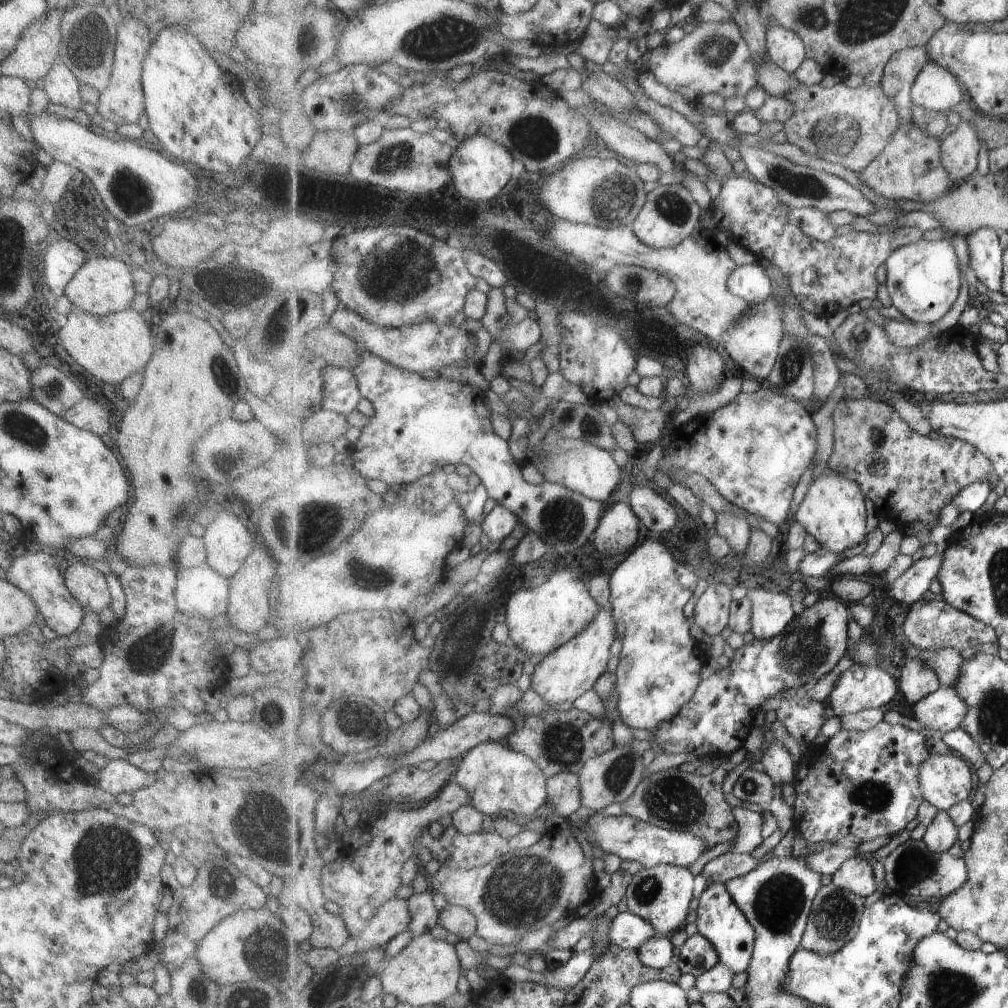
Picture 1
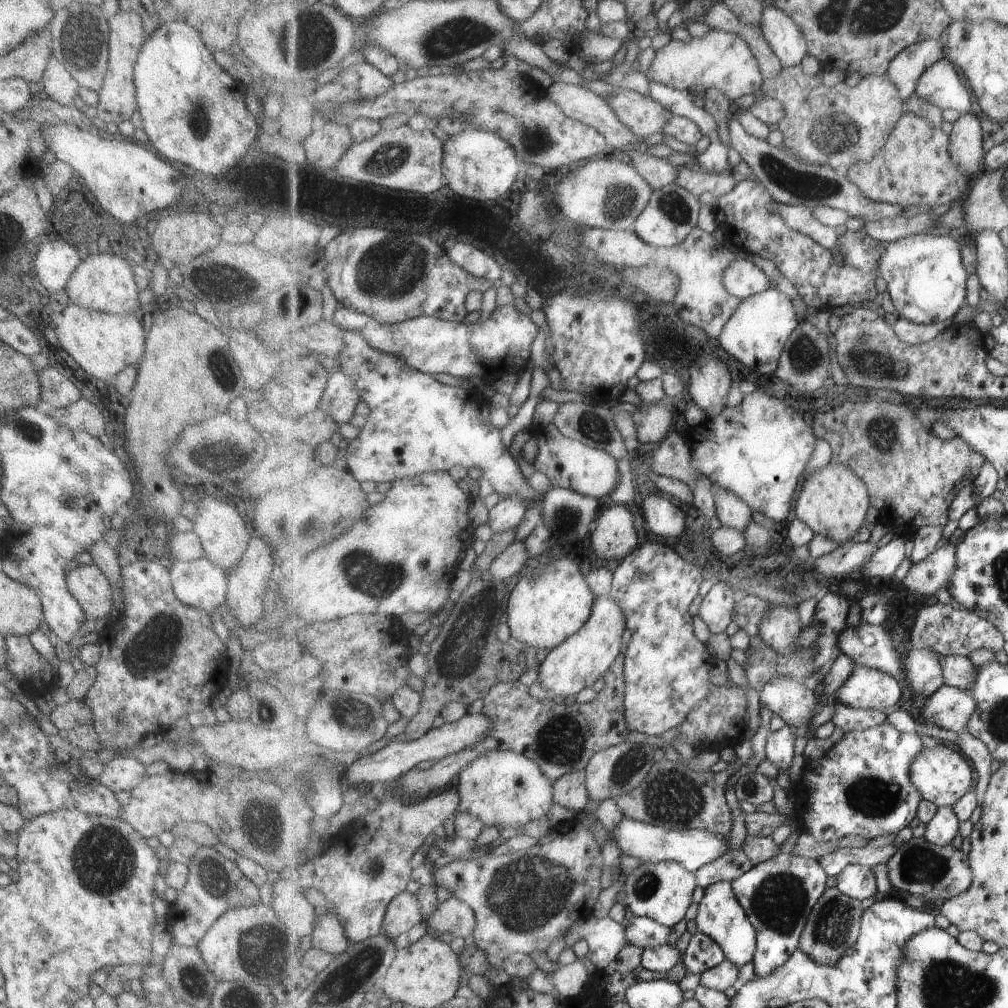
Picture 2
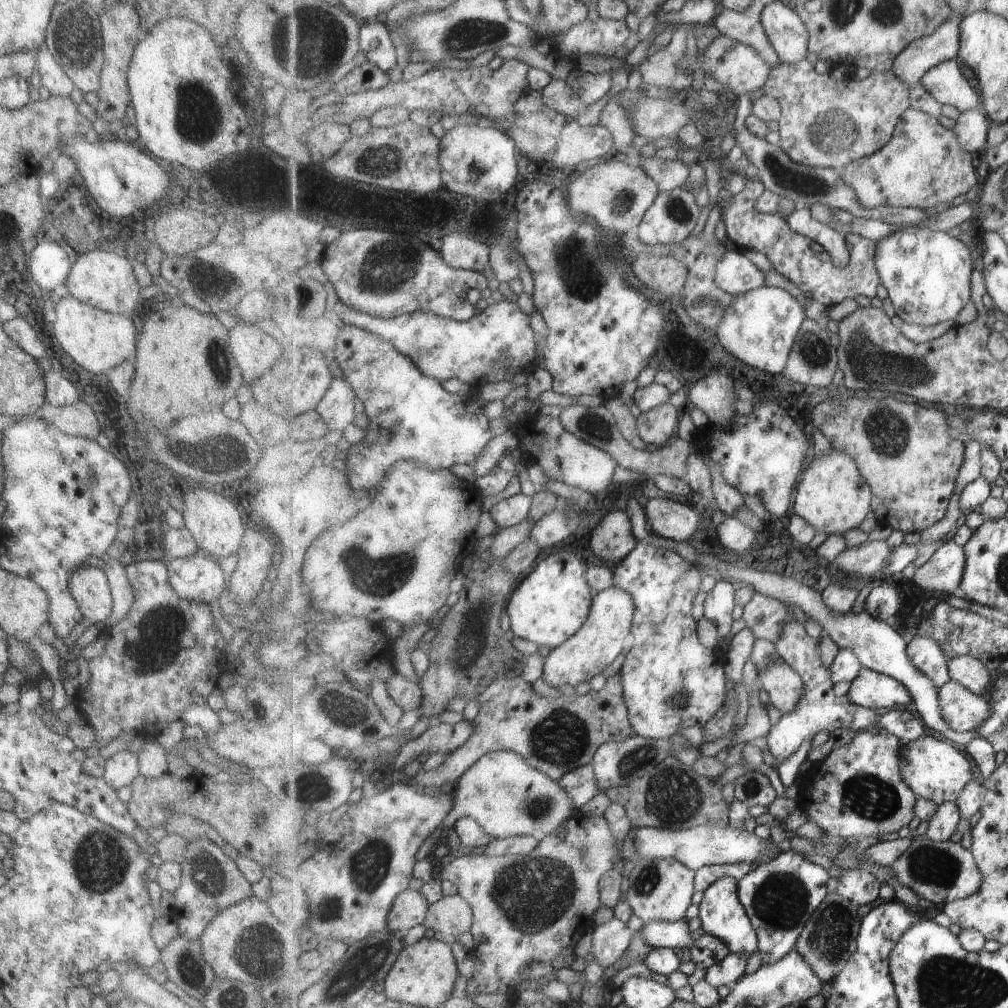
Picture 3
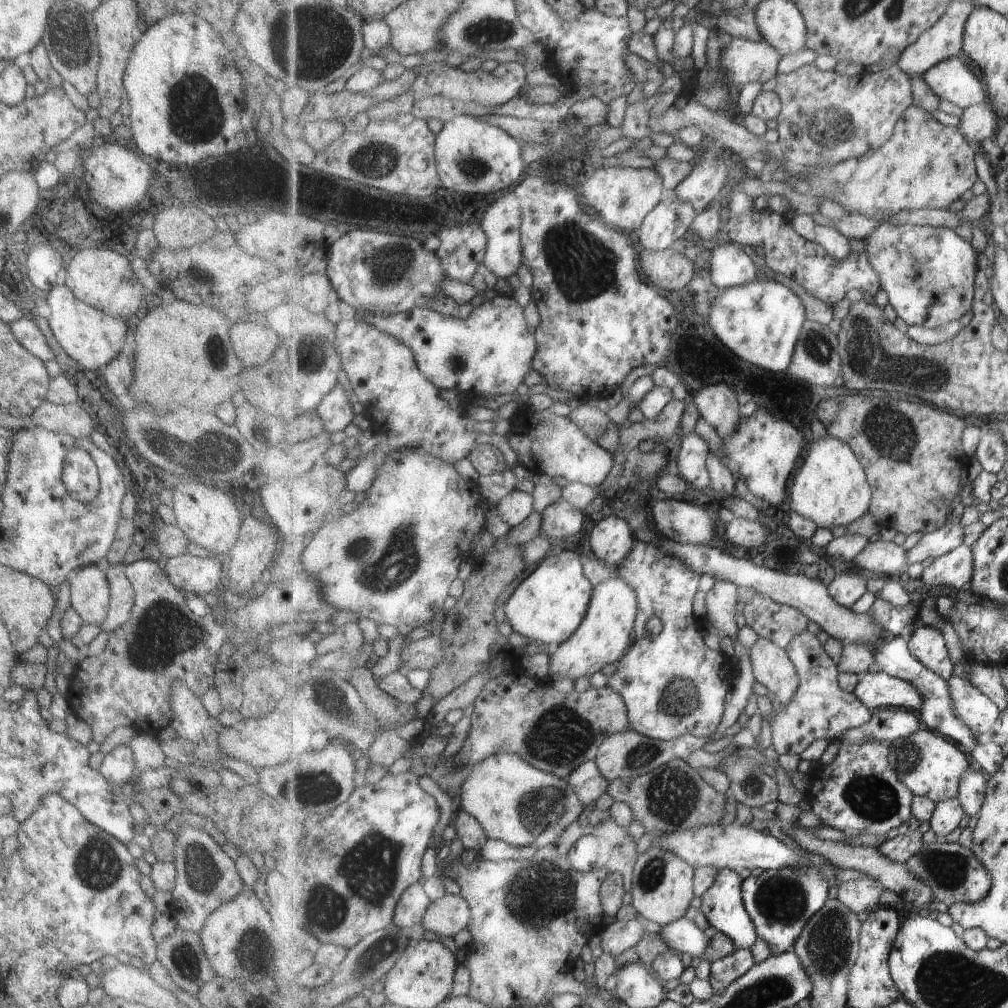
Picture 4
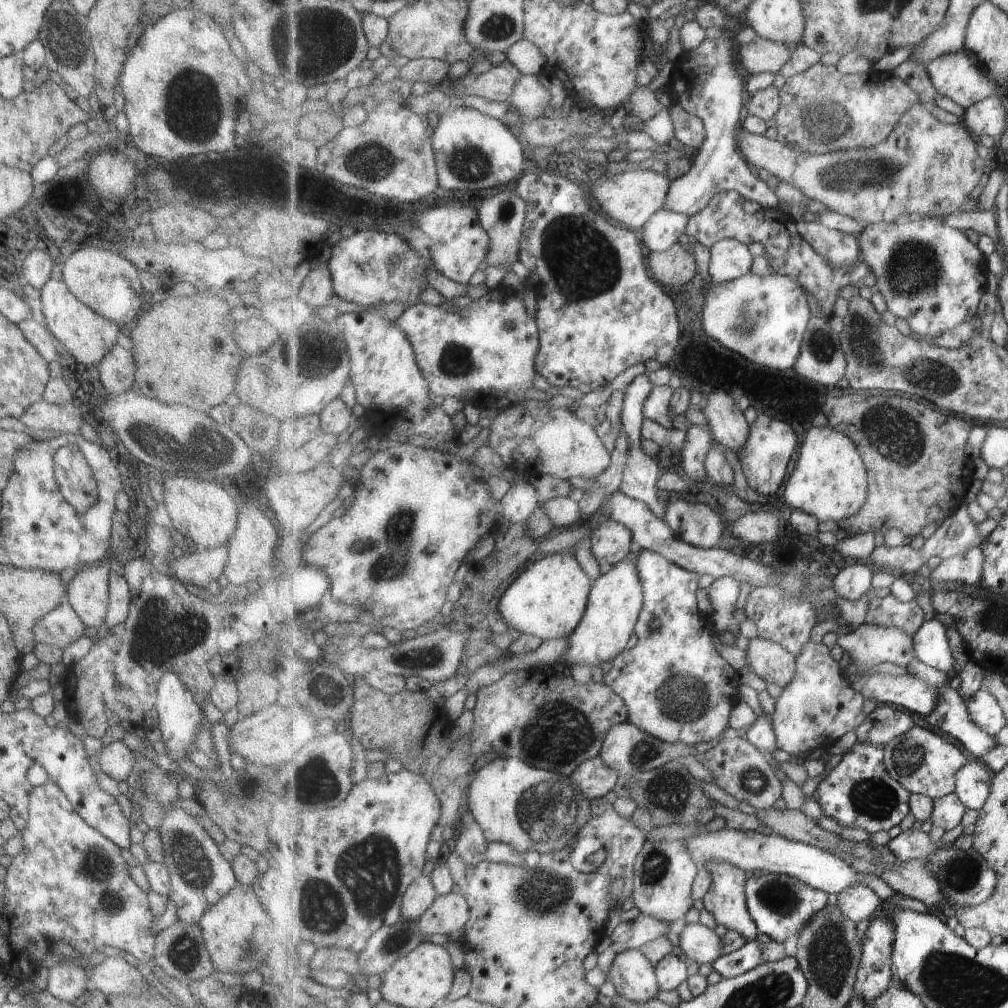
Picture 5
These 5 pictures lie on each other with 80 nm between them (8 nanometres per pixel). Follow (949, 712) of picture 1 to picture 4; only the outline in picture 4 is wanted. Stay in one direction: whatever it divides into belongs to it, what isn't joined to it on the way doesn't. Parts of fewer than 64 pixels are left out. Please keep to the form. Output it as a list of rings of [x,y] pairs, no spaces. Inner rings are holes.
[[[951,677],[948,680],[952,696],[953,708],[956,714],[961,717],[974,732],[990,732],[993,725],[1001,718],[1001,710],[989,696],[983,694],[978,688],[972,686],[967,679]]]

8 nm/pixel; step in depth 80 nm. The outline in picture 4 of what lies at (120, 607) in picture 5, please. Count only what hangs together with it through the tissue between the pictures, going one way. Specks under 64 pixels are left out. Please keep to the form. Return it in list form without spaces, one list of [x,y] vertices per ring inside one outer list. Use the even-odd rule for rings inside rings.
[[[102,565],[108,584],[108,607],[105,618],[100,622],[103,631],[110,631],[123,624],[133,606],[133,591],[123,574],[122,566]]]

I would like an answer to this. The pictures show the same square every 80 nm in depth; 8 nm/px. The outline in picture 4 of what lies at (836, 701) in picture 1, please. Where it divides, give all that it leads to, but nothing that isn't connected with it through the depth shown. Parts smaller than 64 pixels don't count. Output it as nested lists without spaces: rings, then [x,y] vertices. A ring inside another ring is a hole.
[[[883,671],[864,672],[859,676],[853,692],[869,708],[897,706],[907,710],[920,710],[924,704],[924,696],[917,687]]]

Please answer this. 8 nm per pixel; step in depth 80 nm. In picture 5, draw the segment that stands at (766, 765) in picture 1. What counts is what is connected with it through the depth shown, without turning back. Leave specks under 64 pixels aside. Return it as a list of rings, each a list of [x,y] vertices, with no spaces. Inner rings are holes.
[[[810,640],[796,657],[796,677],[787,688],[784,688],[776,700],[775,716],[772,723],[775,734],[778,738],[778,748],[786,751],[789,755],[794,754],[797,758],[804,760],[815,748],[826,750],[841,740],[847,732],[856,730],[868,717],[863,712],[865,697],[859,691],[854,690],[843,674],[843,668],[839,667],[839,662],[831,656],[829,648],[821,642]]]

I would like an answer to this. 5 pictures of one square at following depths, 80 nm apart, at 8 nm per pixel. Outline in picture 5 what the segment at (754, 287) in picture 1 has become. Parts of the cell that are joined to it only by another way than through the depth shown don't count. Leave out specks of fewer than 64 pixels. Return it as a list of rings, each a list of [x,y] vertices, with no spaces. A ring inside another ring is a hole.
[[[723,239],[709,249],[709,277],[713,285],[734,281],[749,273],[753,266],[750,245],[735,239]]]

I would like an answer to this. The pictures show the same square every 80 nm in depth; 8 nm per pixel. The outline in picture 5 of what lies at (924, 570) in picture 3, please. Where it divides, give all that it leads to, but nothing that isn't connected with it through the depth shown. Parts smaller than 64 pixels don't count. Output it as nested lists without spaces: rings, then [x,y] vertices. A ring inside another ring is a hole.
[[[980,546],[968,550],[965,554],[955,555],[945,560],[931,572],[929,578],[935,583],[954,582],[963,585],[977,585],[982,580],[984,554]]]

